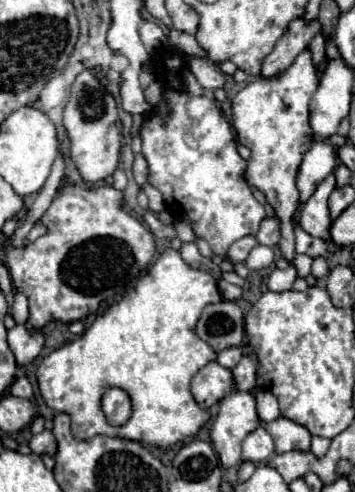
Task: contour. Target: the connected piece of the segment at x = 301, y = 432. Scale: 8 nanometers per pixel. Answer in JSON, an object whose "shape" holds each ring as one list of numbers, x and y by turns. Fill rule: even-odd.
{"shape":[[280,416,272,422,266,422,264,428,268,428,268,434,272,436,272,440,276,444,276,454,284,454,290,450,298,450,298,452,310,450,312,434,304,426,288,420,288,418]]}

